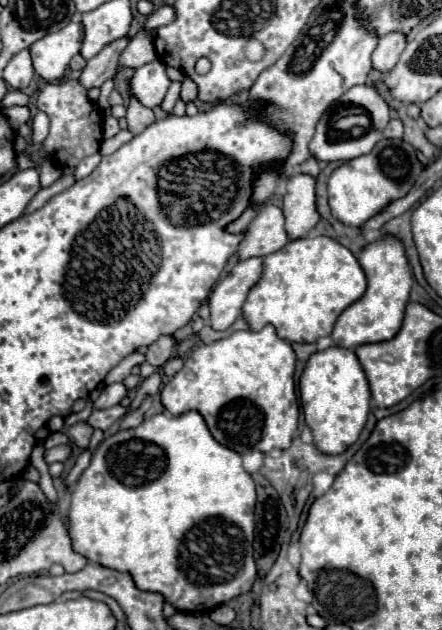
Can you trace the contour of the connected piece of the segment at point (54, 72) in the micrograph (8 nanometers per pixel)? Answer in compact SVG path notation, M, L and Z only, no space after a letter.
M73 20L51 36L43 36L43 40L37 40L29 48L35 74L47 82L61 80L69 66L69 60L79 54L81 40L83 26L79 20Z

